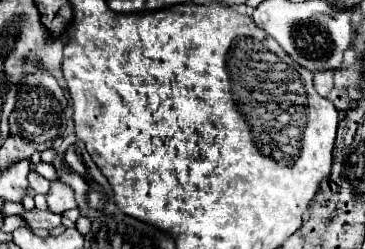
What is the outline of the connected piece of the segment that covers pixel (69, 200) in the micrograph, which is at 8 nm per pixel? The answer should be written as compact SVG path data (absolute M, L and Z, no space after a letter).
M54 180L50 184L50 192L46 194L46 200L48 200L48 208L56 214L62 214L64 210L70 210L70 208L78 208L74 190L60 180Z

